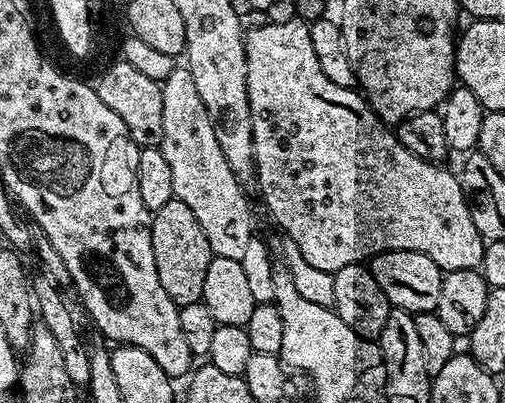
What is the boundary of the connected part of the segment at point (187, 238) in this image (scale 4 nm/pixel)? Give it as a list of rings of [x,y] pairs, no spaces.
[[[175,198],[164,202],[164,206],[153,213],[150,221],[150,241],[156,274],[168,298],[172,298],[172,302],[179,306],[199,303],[204,290],[204,274],[208,274],[212,253],[200,222],[196,222],[196,214],[192,214],[183,200]]]

